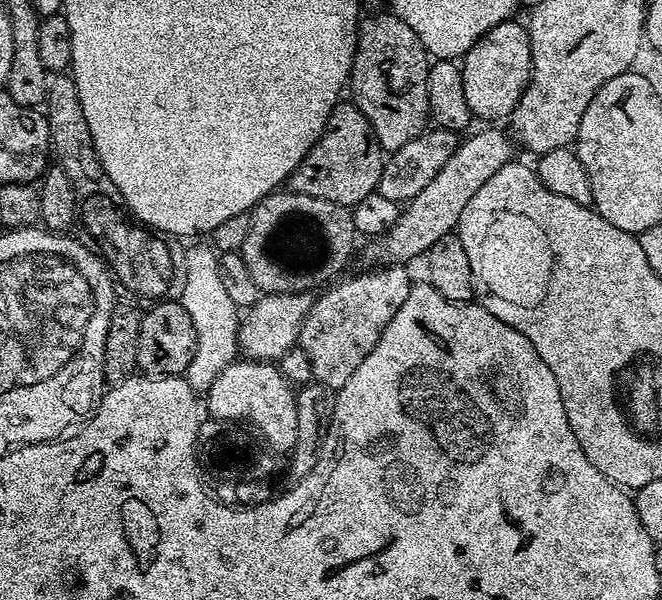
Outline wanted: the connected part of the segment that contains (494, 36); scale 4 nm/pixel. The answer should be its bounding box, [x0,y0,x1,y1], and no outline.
[462,18,532,122]

